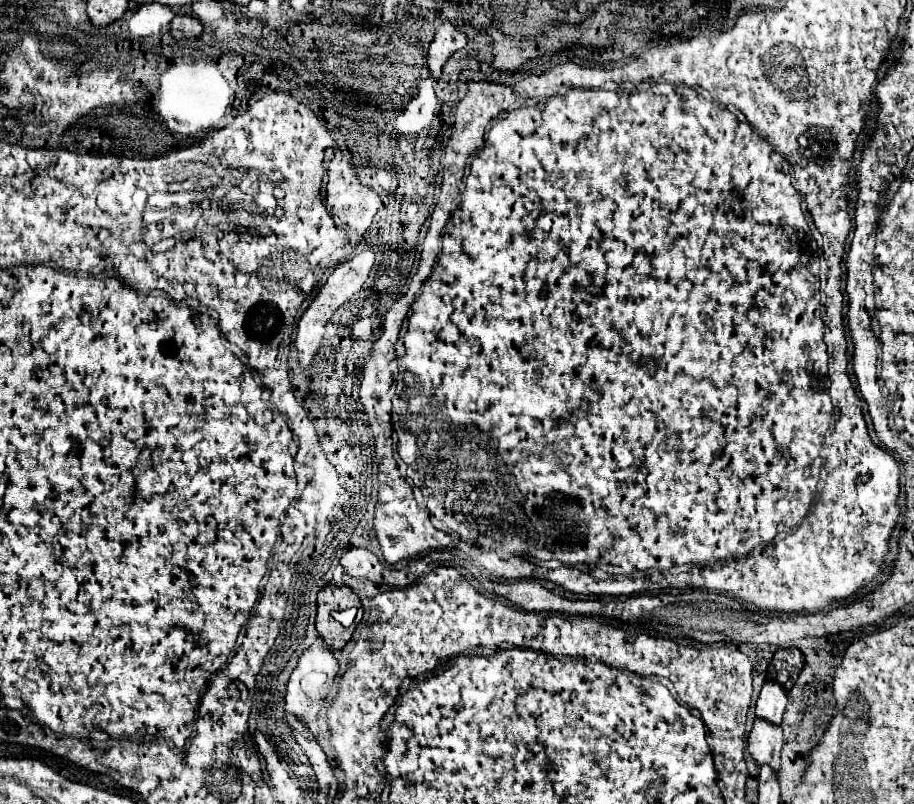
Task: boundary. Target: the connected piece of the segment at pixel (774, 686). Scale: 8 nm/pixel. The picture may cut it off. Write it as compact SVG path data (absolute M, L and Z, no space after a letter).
M765 681L757 699L757 717L763 717L771 723L781 723L783 711L787 705L787 693L779 683Z

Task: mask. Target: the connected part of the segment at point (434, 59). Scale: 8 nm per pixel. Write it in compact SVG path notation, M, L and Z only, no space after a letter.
M443 19L437 25L433 41L429 45L429 53L427 53L427 65L435 79L441 77L441 67L449 59L449 55L465 47L465 43L467 43L467 37L449 19Z

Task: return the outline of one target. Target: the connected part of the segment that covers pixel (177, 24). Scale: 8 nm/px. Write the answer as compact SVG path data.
M175 15L175 19L171 21L171 35L175 39L181 39L181 37L193 37L193 35L199 35L203 31L201 23L195 19L195 17L189 17L189 15Z

